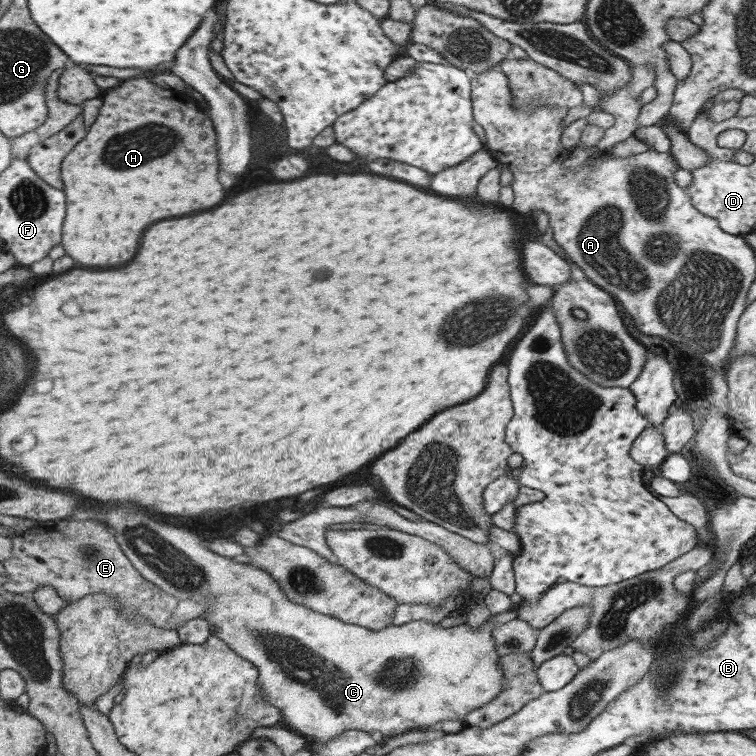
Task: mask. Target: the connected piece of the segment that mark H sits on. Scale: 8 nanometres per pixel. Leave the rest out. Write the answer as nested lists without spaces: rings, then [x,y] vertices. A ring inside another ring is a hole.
[[[137,78],[137,80],[125,80],[119,86],[107,89],[103,98],[102,105],[98,109],[94,122],[89,126],[89,130],[85,132],[83,140],[80,140],[73,146],[73,150],[69,150],[69,154],[61,160],[60,177],[63,183],[63,192],[65,196],[65,220],[63,220],[63,228],[61,228],[61,246],[65,250],[65,254],[69,258],[75,260],[75,264],[83,266],[83,268],[111,268],[111,266],[123,266],[127,264],[135,252],[137,252],[137,244],[141,240],[141,234],[145,232],[145,228],[151,222],[169,218],[169,216],[179,216],[179,214],[189,214],[193,210],[203,210],[203,208],[211,208],[217,202],[223,200],[225,190],[223,186],[215,180],[217,174],[217,153],[216,153],[216,136],[215,131],[207,112],[199,110],[193,98],[189,98],[187,94],[179,93],[175,90],[165,90],[159,88],[157,84],[151,84],[145,78]]]

